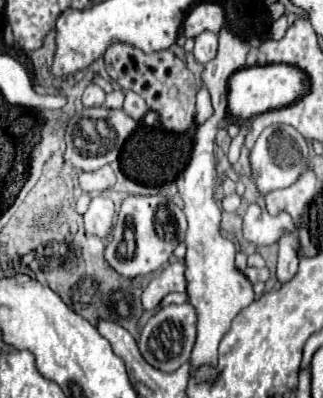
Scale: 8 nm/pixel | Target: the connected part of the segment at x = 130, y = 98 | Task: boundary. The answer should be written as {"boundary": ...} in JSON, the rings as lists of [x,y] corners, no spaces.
{"boundary":[[[126,91],[126,101],[124,101],[124,107],[122,107],[134,121],[142,121],[144,115],[148,113],[148,105],[144,103],[144,99],[134,93],[134,91]]]}

